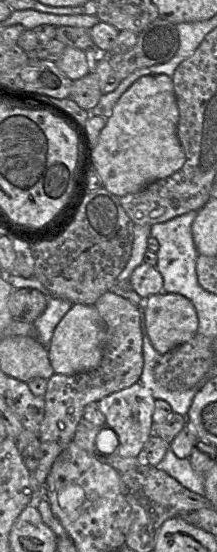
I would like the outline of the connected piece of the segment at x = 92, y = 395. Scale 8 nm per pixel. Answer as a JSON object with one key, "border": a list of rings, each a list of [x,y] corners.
{"border":[[[108,291],[94,304],[106,326],[105,346],[100,364],[93,370],[75,375],[54,374],[48,379],[48,388],[45,393],[45,417],[39,432],[41,442],[41,458],[37,468],[31,472],[31,489],[39,491],[46,488],[47,477],[58,456],[73,441],[78,424],[83,420],[84,408],[91,402],[98,402],[102,398],[132,386],[139,382],[143,359],[143,335],[140,324],[139,305],[132,304],[128,299]]]}

